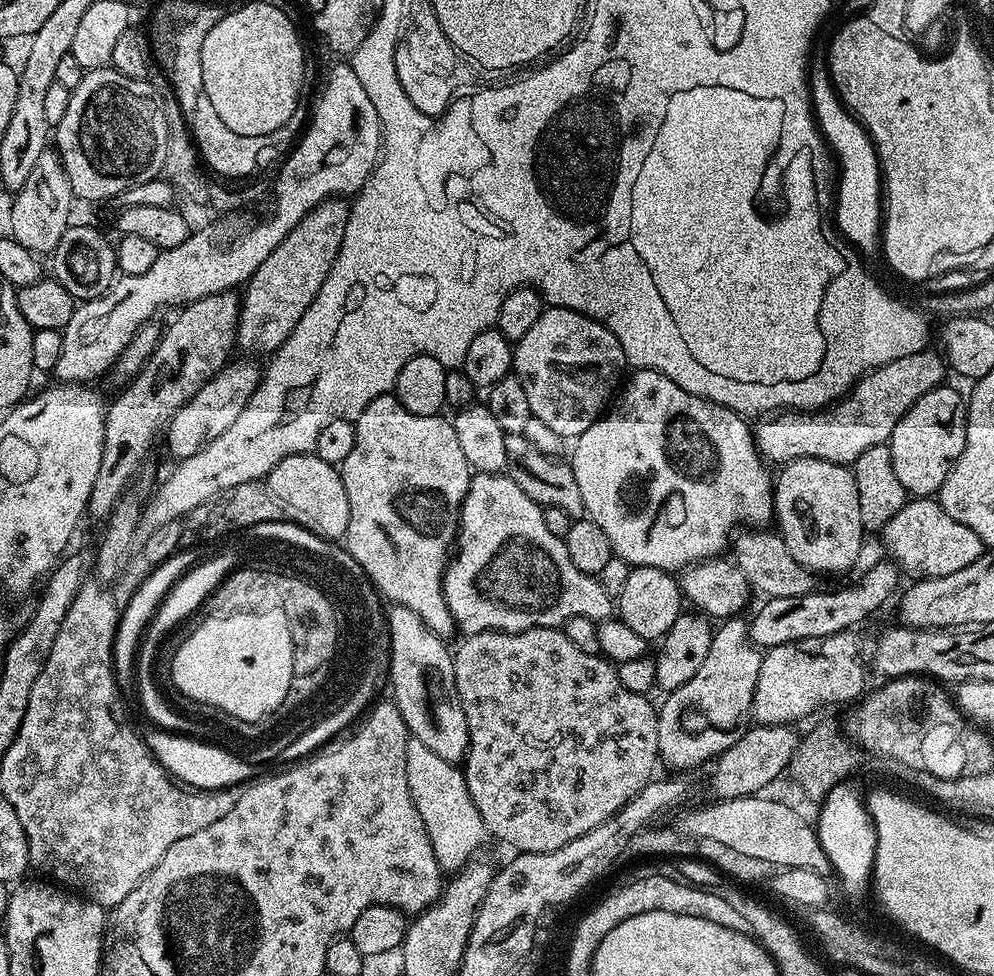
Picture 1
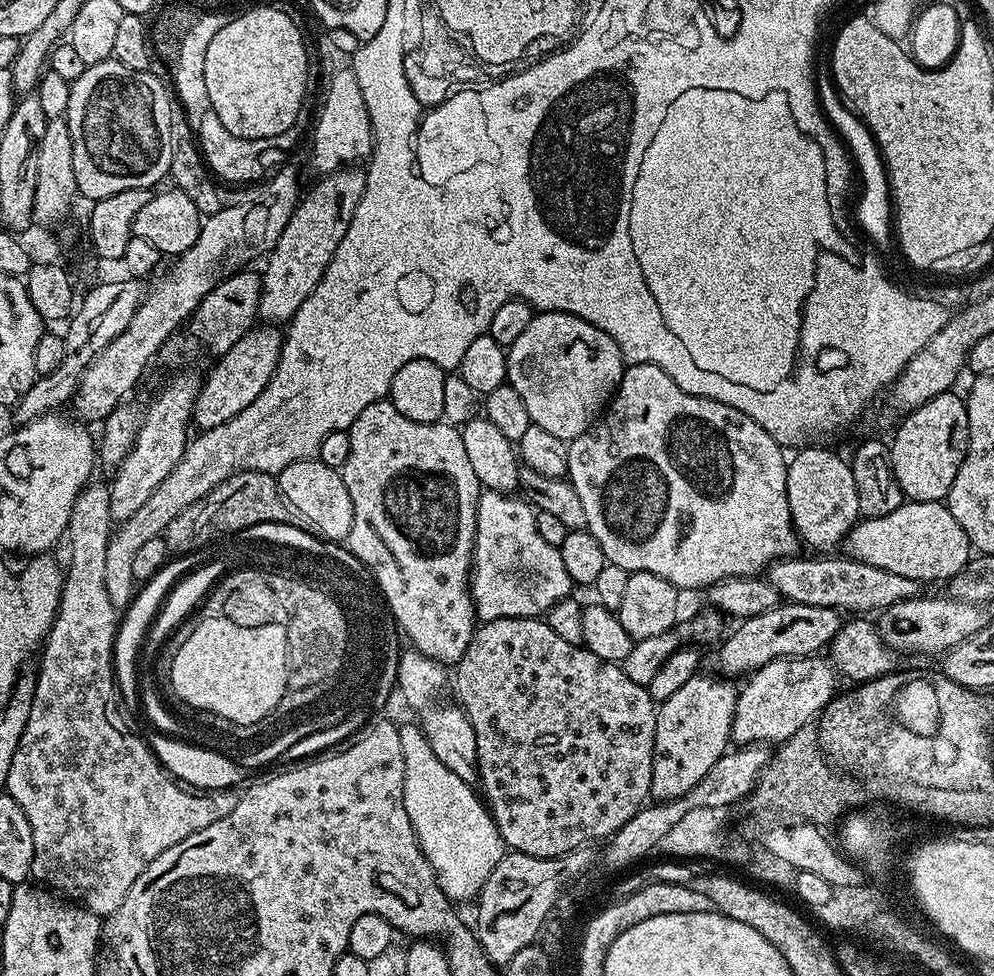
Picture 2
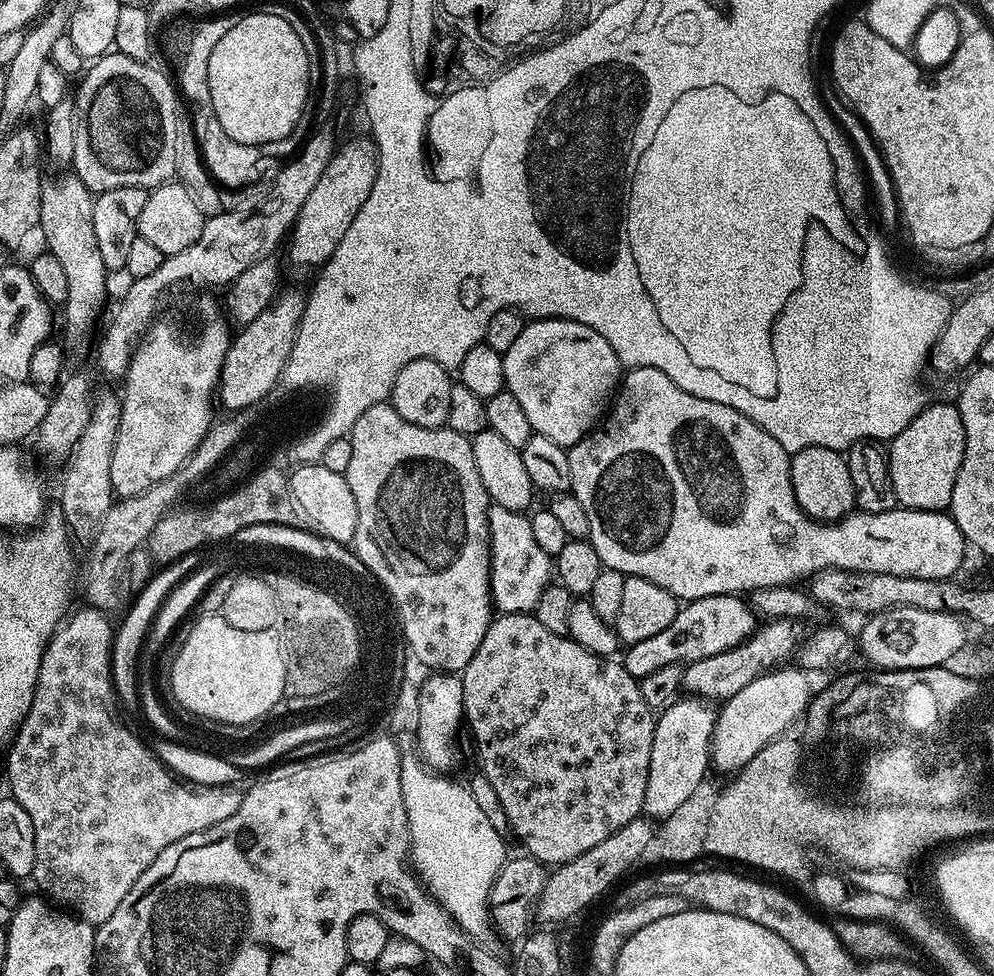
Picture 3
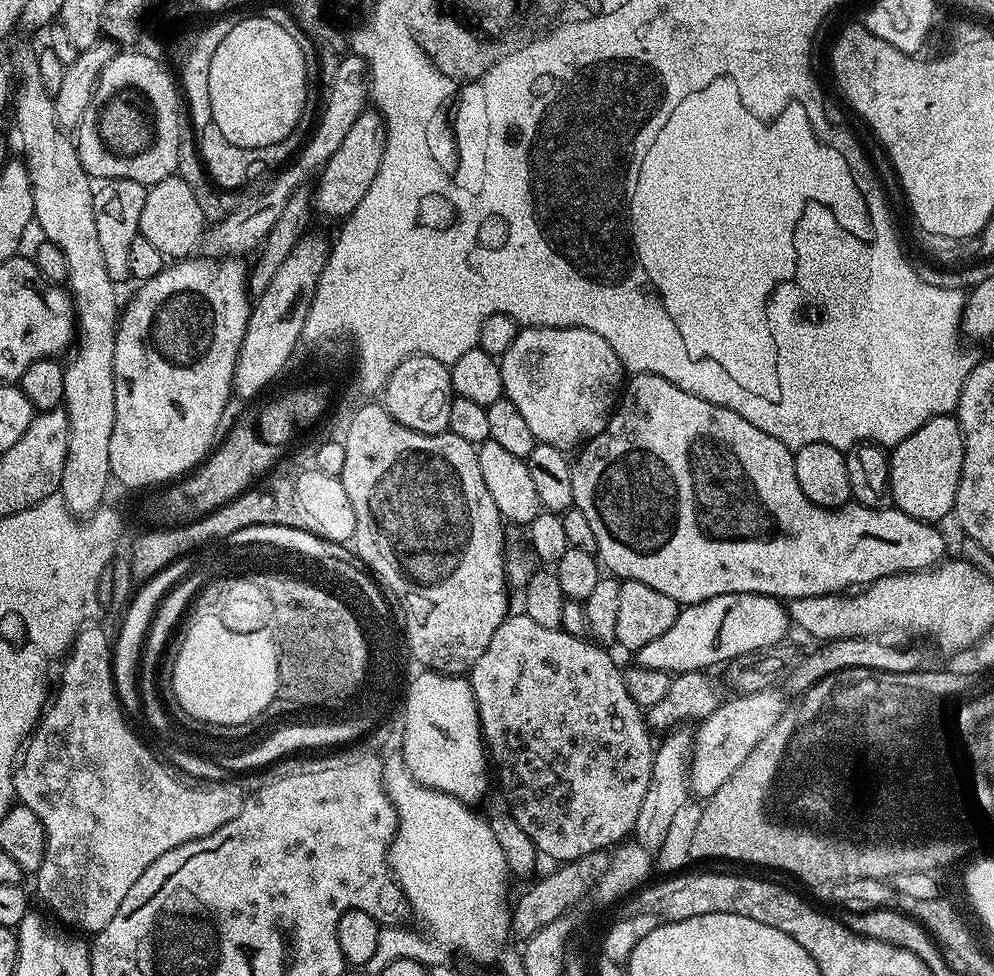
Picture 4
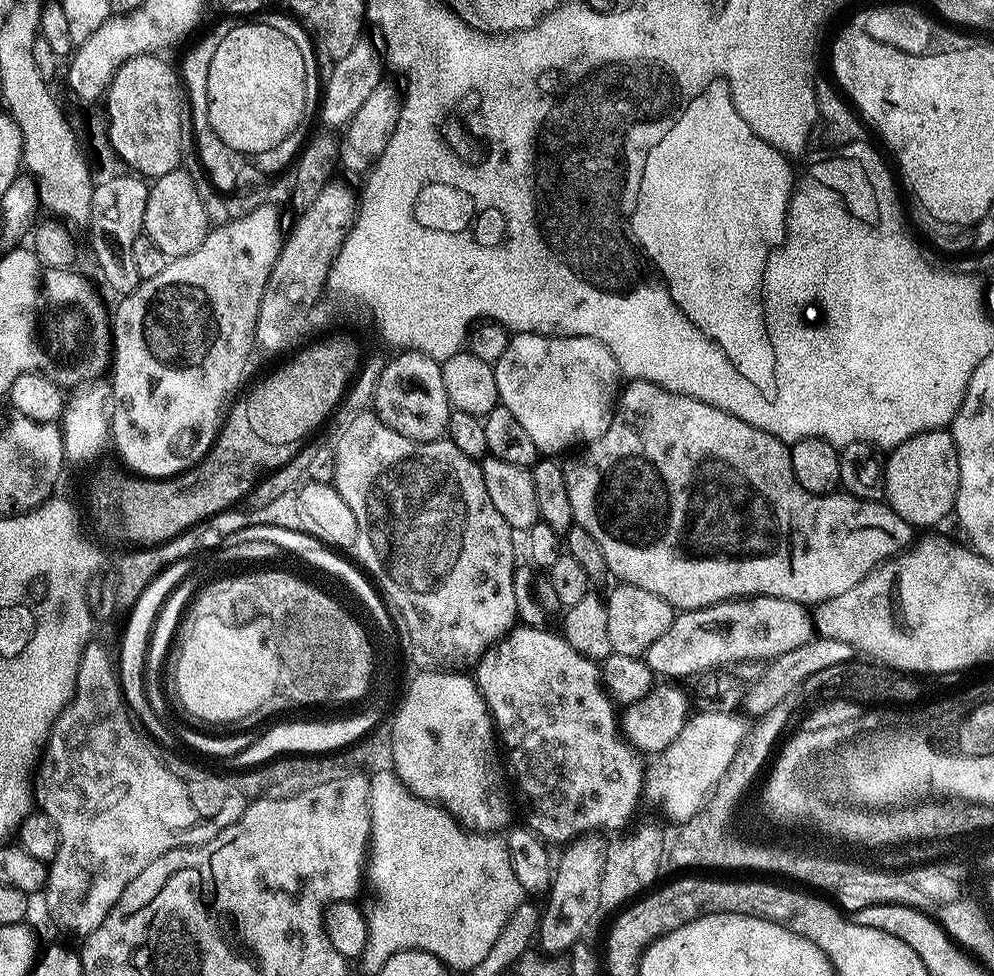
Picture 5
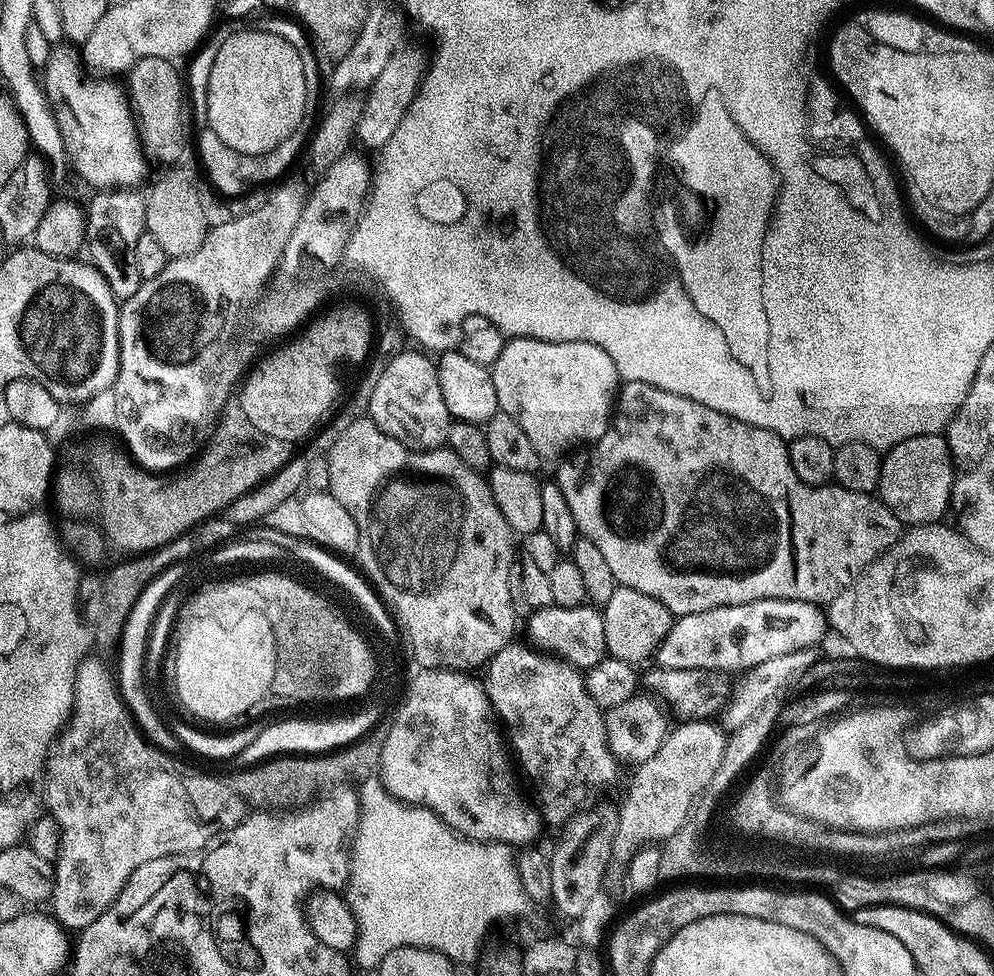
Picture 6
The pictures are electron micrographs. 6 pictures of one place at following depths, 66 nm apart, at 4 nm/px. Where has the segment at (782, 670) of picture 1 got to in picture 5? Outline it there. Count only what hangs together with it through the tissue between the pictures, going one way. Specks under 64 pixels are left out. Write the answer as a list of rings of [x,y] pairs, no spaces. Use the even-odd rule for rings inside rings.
[[[700,710],[697,713],[697,716],[696,713],[689,715],[682,734],[653,759],[656,761],[646,772],[647,791],[652,791],[664,803],[664,812],[672,822],[696,815],[697,807],[706,803],[750,729],[749,721],[744,721],[736,712]]]

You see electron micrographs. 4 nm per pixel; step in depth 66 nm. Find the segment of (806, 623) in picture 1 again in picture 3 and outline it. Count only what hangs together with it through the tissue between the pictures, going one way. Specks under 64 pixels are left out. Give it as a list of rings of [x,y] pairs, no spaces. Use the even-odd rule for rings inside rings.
[[[772,618],[761,623],[744,643],[726,650],[722,654],[714,654],[710,658],[702,658],[693,664],[683,665],[685,693],[701,697],[709,702],[723,702],[730,699],[738,690],[750,686],[754,678],[771,672],[781,665],[786,656],[795,653],[806,639],[805,625],[799,620],[789,618]]]

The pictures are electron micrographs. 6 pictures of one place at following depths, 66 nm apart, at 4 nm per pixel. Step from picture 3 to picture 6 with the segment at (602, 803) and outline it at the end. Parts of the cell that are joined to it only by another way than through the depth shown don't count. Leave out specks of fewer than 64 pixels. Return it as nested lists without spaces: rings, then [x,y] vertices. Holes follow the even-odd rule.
[[[509,642],[488,661],[483,673],[485,676],[482,677],[483,689],[499,723],[504,728],[508,727],[507,743],[514,753],[515,763],[520,763],[520,768],[524,771],[533,794],[536,795],[534,804],[541,821],[547,827],[549,824],[552,828],[563,829],[571,825],[576,820],[575,816],[587,804],[594,803],[619,778],[622,764],[609,744],[608,730],[604,725],[605,713],[595,698],[588,693],[585,673],[568,659],[516,643]]]

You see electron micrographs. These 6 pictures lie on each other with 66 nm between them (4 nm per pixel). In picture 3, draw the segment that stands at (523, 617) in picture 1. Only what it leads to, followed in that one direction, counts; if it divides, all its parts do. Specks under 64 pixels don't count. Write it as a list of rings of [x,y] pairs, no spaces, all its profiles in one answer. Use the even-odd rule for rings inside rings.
[[[489,507],[488,510],[488,565],[490,566],[490,586],[492,587],[492,603],[501,613],[527,612],[535,609],[538,598],[542,598],[542,590],[546,590],[554,576],[554,560],[546,554],[546,550],[534,542],[534,530],[530,530],[530,519],[525,513]]]

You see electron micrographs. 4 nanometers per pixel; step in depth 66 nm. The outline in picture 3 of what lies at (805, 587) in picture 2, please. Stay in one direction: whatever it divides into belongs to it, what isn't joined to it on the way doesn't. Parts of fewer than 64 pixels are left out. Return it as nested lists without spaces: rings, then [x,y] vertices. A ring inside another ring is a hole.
[[[828,568],[809,579],[808,592],[816,603],[840,610],[875,614],[887,608],[911,607],[924,610],[950,611],[964,615],[972,614],[972,604],[976,604],[976,588],[962,590],[955,581],[934,579],[910,579],[904,576],[876,574],[872,572],[839,571]]]

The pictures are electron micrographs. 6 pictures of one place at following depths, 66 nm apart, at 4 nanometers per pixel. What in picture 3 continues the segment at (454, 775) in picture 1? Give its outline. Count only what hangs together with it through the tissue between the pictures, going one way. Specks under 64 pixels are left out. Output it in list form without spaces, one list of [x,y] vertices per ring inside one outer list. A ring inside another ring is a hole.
[[[415,731],[395,733],[394,739],[400,751],[400,786],[402,802],[406,806],[410,860],[414,865],[414,871],[428,893],[452,915],[456,925],[465,934],[477,942],[488,942],[488,939],[494,936],[488,899],[492,883],[506,859],[505,837],[498,830],[494,830],[494,826],[490,826],[486,814],[482,814],[478,802],[474,802],[474,794],[470,794],[467,783],[460,781],[459,784],[458,781],[448,777],[451,775],[437,774],[420,759],[415,749]]]

